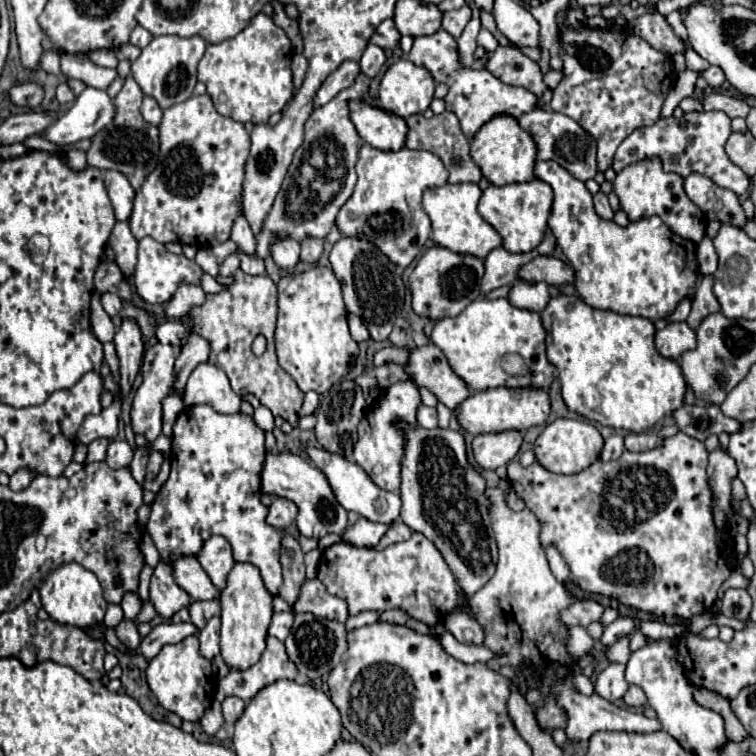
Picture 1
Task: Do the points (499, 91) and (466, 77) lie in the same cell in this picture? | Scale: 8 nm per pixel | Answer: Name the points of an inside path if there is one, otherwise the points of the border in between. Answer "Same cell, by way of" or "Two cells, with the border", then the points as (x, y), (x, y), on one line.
Same cell, by way of (478, 81)

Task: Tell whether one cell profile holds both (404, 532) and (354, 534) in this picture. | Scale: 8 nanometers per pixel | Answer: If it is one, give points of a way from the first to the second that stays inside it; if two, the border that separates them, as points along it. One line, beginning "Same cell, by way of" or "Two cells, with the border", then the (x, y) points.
Two cells, with the border (372, 548), (373, 546), (376, 546), (379, 543), (379, 540), (381, 540), (381, 538), (389, 531), (389, 528), (391, 528), (392, 524)

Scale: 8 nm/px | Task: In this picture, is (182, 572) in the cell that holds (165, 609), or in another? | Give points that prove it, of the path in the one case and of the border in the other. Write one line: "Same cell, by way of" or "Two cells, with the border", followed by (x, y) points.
Two cells, with the border (167, 560), (177, 586), (185, 590), (192, 601)

